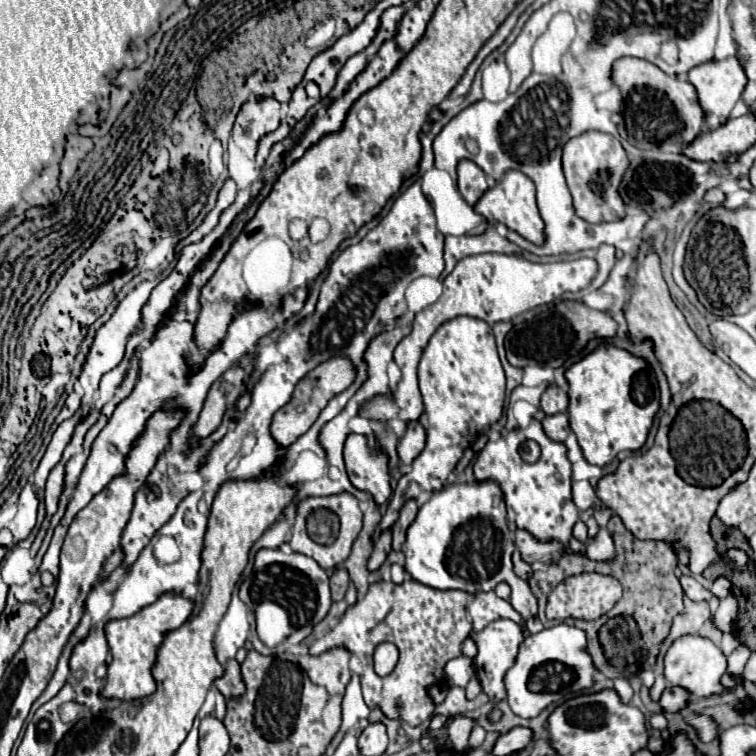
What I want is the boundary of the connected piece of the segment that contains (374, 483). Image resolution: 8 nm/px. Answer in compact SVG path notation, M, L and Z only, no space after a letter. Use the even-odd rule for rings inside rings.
M351 433L345 441L343 457L353 487L369 493L377 505L387 503L391 497L387 455L373 453L363 435Z

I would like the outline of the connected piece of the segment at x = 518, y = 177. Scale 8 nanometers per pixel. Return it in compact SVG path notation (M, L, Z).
M507 171L503 179L477 201L475 211L483 215L489 223L503 223L507 229L517 231L521 237L525 237L535 245L543 245L547 239L545 223L539 215L537 201L535 201L535 183L521 171Z

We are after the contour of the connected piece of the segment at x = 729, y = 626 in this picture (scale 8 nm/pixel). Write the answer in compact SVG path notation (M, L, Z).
M729 593L725 599L721 599L719 609L713 615L713 621L723 633L731 633L735 627L735 619L737 619L737 599L733 593Z

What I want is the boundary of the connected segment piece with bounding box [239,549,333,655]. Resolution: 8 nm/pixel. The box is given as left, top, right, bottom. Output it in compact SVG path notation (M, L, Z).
M261 549L255 555L255 569L253 575L247 577L241 587L239 587L239 597L251 607L255 609L255 605L259 605L261 601L273 601L277 605L281 605L291 621L293 633L275 649L269 649L267 645L261 643L261 639L257 637L255 629L251 631L251 641L253 647L263 653L263 655L275 655L277 651L287 651L291 645L297 645L301 641L305 641L313 627L323 621L323 617L329 613L331 609L331 593L329 593L329 577L327 573L317 565L315 559L301 555L301 553L291 553L285 555L281 549Z

